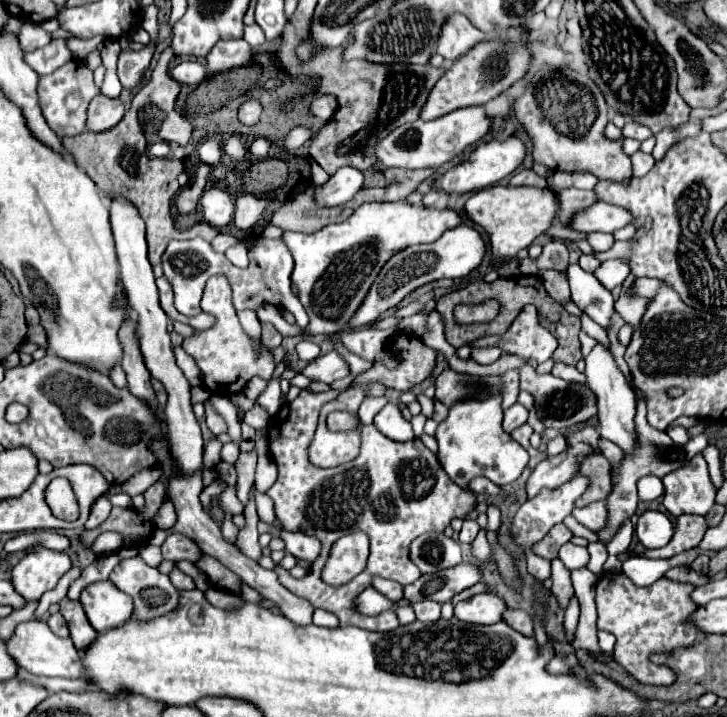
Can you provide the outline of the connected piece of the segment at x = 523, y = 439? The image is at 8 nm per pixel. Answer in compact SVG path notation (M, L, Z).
M522 424L522 426L516 428L514 432L510 432L510 436L512 436L522 448L528 450L528 448L530 448L530 446L528 446L528 440L530 440L530 436L532 436L532 428L530 428L528 424Z

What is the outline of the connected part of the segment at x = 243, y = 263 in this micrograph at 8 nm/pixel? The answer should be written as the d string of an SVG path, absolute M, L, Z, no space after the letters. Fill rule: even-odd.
M232 246L228 252L226 252L226 258L234 264L234 266L240 266L240 268L246 268L248 266L248 252L244 246Z

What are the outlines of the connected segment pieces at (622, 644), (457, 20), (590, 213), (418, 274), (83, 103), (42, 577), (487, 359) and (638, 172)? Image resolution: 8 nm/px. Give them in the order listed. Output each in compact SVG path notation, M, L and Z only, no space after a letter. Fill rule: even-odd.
M608 572L600 578L596 586L598 630L606 630L616 636L614 658L618 658L618 664L622 664L638 682L670 686L676 680L676 674L668 666L652 664L648 654L668 652L670 648L680 648L698 640L702 632L698 632L698 628L686 628L686 616L696 608L690 600L692 590L692 584L680 584L668 578L660 578L648 588L636 586L620 572Z
M462 14L450 16L450 20L442 26L438 54L442 54L446 60L454 62L484 40L486 40L486 34L480 32L478 28L474 28L466 16L462 16Z
M596 202L588 208L582 208L578 212L572 214L572 218L568 220L568 228L576 230L576 232L614 232L626 224L630 224L634 218L624 212L624 208L618 206L610 206L606 202Z
M460 224L460 226L452 228L452 230L448 230L436 242L416 244L416 246L410 246L410 248L394 254L382 266L380 276L370 286L366 298L358 306L356 314L350 318L348 326L350 328L362 328L362 326L374 324L386 310L398 308L398 304L412 290L428 284L428 282L434 282L434 280L440 280L440 278L462 278L462 276L468 276L482 262L484 254L486 254L484 240L480 238L480 234L474 228L470 228L466 224Z
M70 60L56 72L52 72L48 76L40 76L40 82L38 82L42 114L58 138L76 136L86 130L86 108L88 108L90 100L98 94L100 94L100 88L94 84L92 72L80 60Z
M44 548L30 552L12 568L12 586L26 602L38 602L46 590L52 590L58 584L70 566L66 552Z
M474 346L474 348L470 348L470 350L472 350L470 358L472 358L474 362L478 362L478 364L492 364L492 362L496 362L496 360L500 358L500 354L502 354L502 350L496 348L496 346L488 346L488 348L478 348L478 346Z
M636 152L632 154L632 170L634 170L634 176L644 176L652 170L654 166L654 158L652 154L644 154L644 152Z

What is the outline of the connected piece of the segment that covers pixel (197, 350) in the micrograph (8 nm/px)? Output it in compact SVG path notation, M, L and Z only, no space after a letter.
M212 276L206 282L206 290L202 296L202 310L214 316L214 326L208 330L194 330L190 338L184 338L184 350L196 360L202 370L204 380L216 382L218 390L224 390L228 396L238 394L250 382L250 378L260 376L262 380L270 380L274 372L274 354L260 342L260 352L254 352L254 340L242 330L230 300L230 284L226 284L224 276Z

